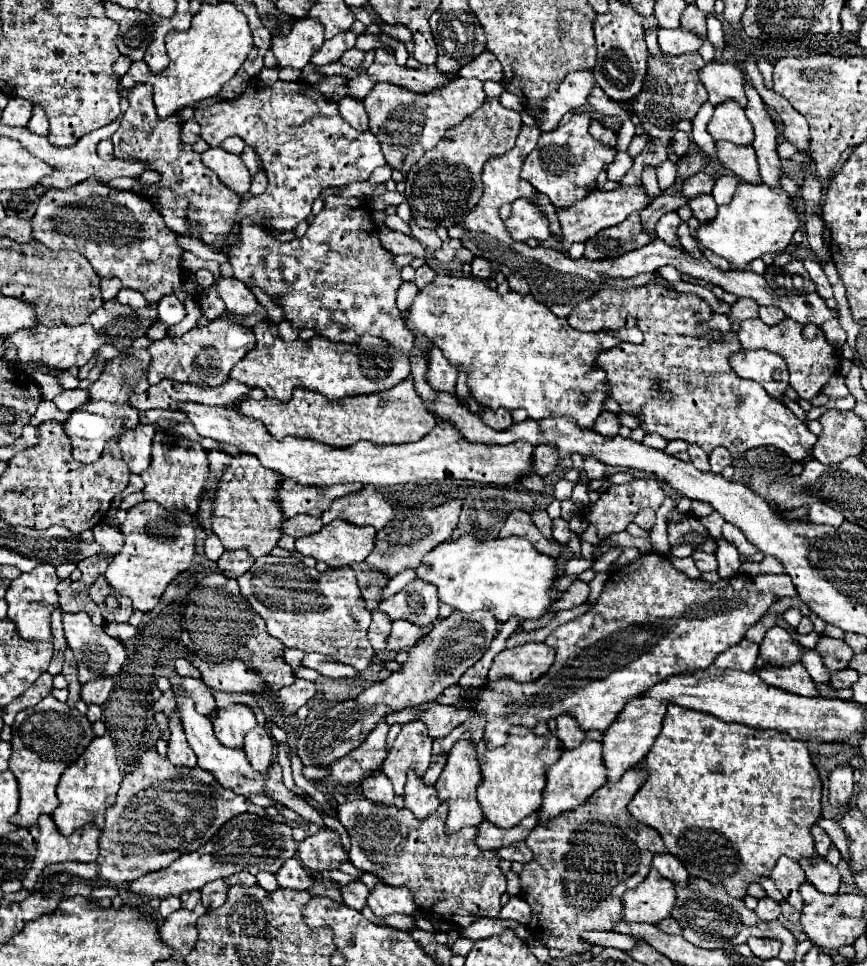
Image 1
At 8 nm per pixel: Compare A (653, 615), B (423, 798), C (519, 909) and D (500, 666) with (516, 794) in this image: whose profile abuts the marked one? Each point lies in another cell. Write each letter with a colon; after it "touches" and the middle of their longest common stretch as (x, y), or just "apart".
A: touches (509, 736)
B: apart
C: apart
D: apart

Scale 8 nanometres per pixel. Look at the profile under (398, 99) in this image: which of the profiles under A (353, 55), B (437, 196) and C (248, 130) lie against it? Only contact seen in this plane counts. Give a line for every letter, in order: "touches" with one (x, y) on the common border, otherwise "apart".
A: apart
B: touches (444, 133)
C: touches (380, 144)

